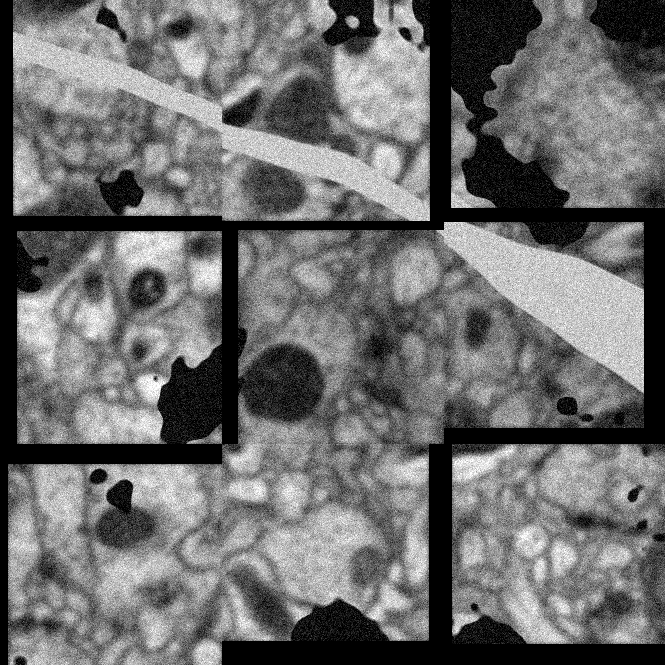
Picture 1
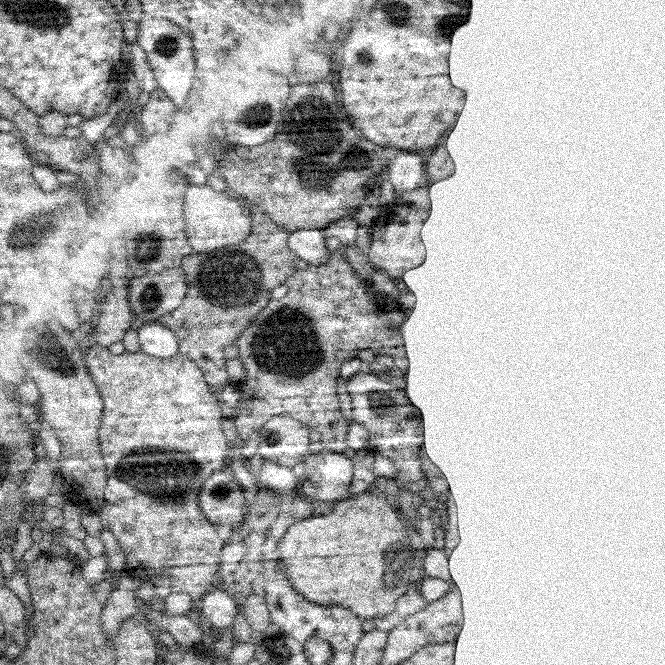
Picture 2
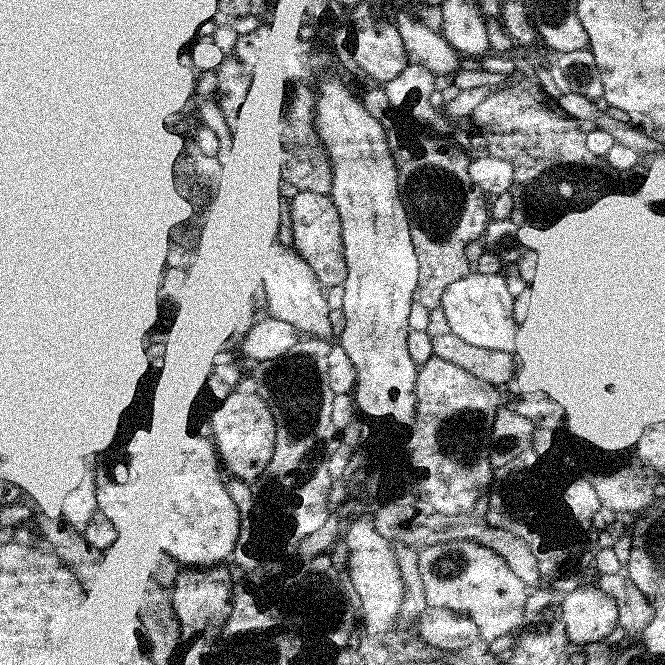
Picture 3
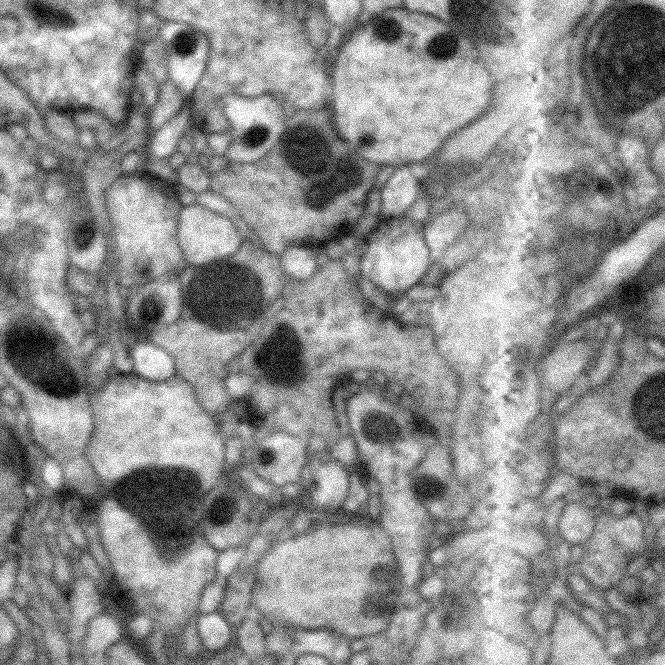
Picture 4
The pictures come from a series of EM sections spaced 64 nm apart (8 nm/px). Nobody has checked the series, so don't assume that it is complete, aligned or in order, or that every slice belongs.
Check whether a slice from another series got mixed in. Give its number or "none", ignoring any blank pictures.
3

